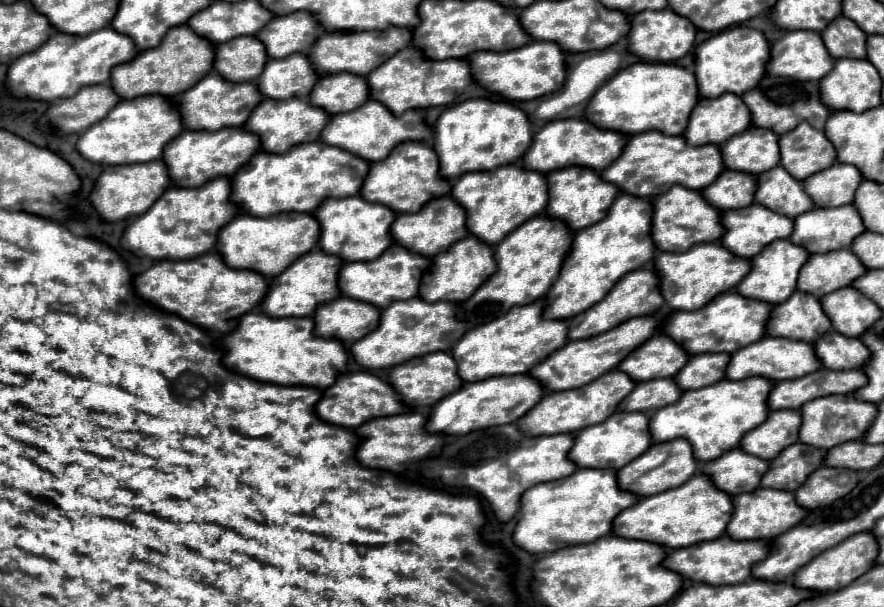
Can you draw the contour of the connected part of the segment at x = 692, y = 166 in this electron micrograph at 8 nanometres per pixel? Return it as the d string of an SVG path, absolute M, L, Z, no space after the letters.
M650 130L644 134L634 134L622 150L620 158L614 160L606 170L602 170L600 176L606 182L616 184L626 194L656 198L674 184L692 190L704 190L724 172L724 168L726 166L720 158L720 146L688 146L684 136L666 136L658 130Z

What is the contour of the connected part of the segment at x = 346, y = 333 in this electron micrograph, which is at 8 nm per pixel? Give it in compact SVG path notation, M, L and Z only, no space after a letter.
M340 296L334 302L318 306L314 322L316 334L322 338L336 336L338 340L350 344L352 340L356 342L364 338L364 334L376 330L376 322L380 322L380 310L372 304Z

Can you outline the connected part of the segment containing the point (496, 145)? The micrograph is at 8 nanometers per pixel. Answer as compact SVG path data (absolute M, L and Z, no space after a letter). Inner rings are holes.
M474 98L450 106L440 114L434 130L434 150L438 158L442 152L440 174L448 180L454 180L466 172L496 170L500 166L514 164L532 146L532 130L526 112L506 100Z

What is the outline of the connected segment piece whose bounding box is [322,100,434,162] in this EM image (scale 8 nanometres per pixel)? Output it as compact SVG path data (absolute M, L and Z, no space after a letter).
M368 100L364 106L344 112L344 114L334 114L328 122L328 126L322 130L322 140L328 142L330 146L340 146L342 150L348 150L368 162L380 162L388 158L388 154L400 144L400 142L422 142L434 138L434 130L424 122L424 116L420 110L412 110L412 114L404 116L394 116L382 102L378 100Z

